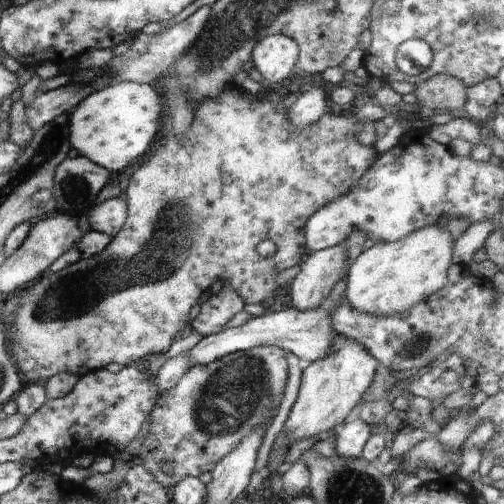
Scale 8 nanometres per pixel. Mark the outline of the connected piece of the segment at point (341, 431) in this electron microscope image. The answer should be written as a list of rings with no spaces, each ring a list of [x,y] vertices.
[[[357,415],[349,417],[335,430],[335,453],[344,458],[359,458],[364,444],[371,436],[371,428]]]

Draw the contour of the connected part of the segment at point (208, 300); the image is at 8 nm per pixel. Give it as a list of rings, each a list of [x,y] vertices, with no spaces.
[[[224,281],[218,293],[209,292],[200,303],[200,314],[190,322],[199,334],[214,335],[224,330],[228,322],[244,310],[244,300],[239,298],[230,282]]]

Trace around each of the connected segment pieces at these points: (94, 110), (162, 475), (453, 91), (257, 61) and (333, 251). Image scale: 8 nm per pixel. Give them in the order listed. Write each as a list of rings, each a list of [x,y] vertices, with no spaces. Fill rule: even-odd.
[[[122,81],[96,90],[70,115],[70,145],[84,156],[106,168],[111,174],[123,172],[136,159],[146,154],[163,128],[162,117],[170,102],[160,84],[137,84]]]
[[[276,346],[237,351],[204,367],[190,368],[174,389],[160,392],[157,404],[152,408],[148,434],[142,438],[137,451],[144,468],[164,488],[175,487],[180,480],[188,476],[199,478],[206,472],[210,473],[216,462],[235,450],[246,434],[256,430],[256,426],[260,424],[272,423],[286,388],[289,375],[287,368],[286,354]],[[161,462],[169,464],[167,472],[160,467]]]
[[[436,74],[422,84],[416,84],[414,94],[417,103],[426,110],[434,109],[438,112],[456,112],[466,104],[466,90],[464,82],[452,76]]]
[[[281,33],[266,36],[256,44],[251,59],[264,82],[268,85],[282,83],[298,71],[299,46]]]
[[[346,240],[331,248],[307,254],[298,275],[291,282],[292,307],[304,312],[323,304],[336,282],[347,274],[348,268]]]

